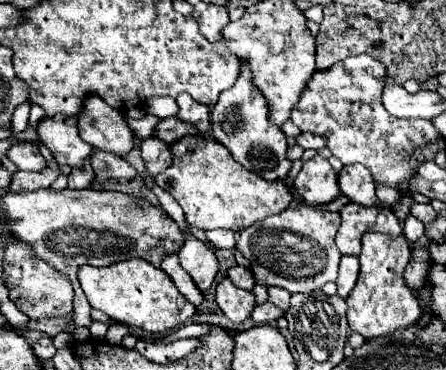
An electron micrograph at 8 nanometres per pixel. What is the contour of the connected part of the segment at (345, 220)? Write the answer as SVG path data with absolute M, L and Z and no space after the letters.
M347 203L341 207L341 227L337 231L335 243L343 255L357 257L361 251L361 237L367 231L385 233L391 237L403 235L401 221L387 207L363 207L359 203Z

